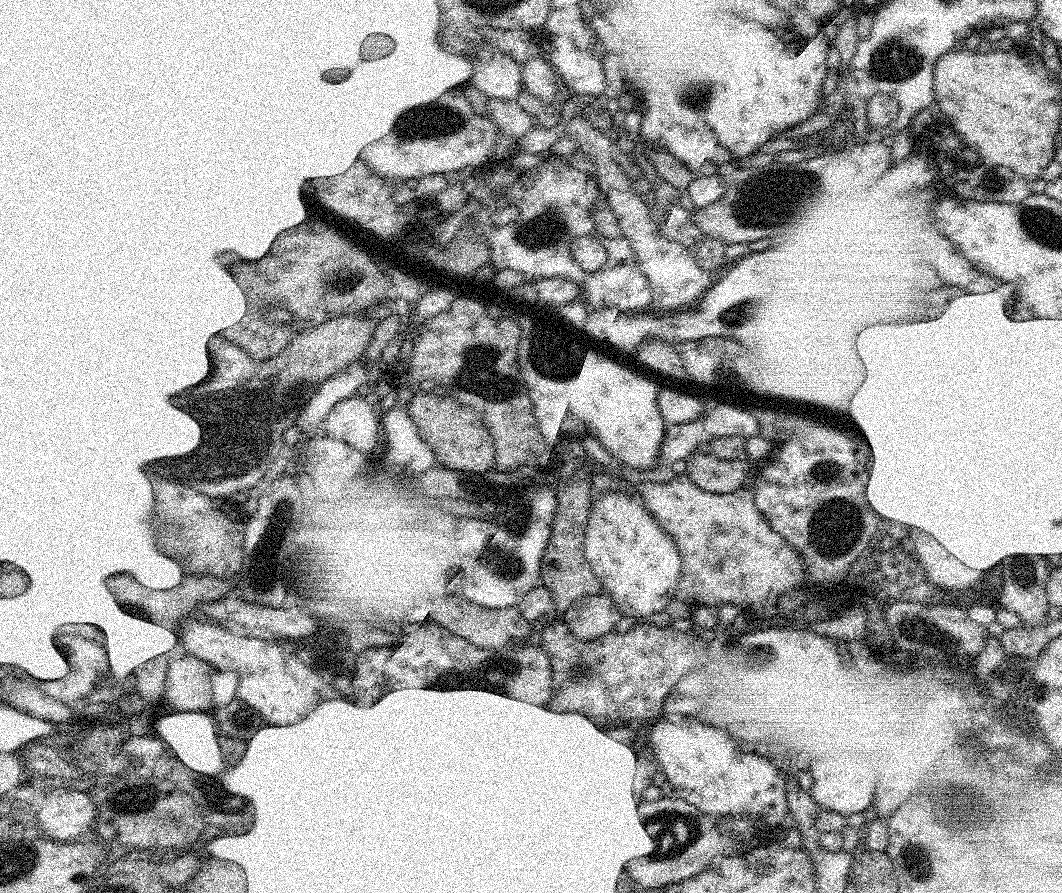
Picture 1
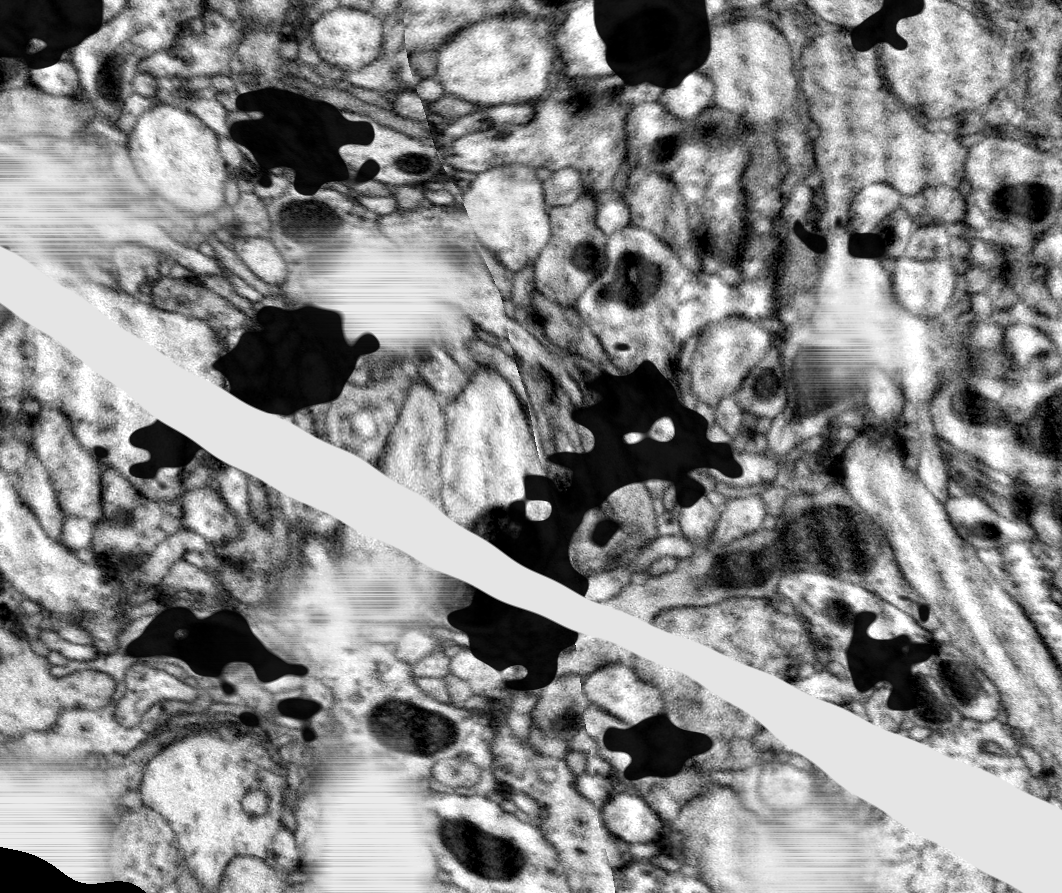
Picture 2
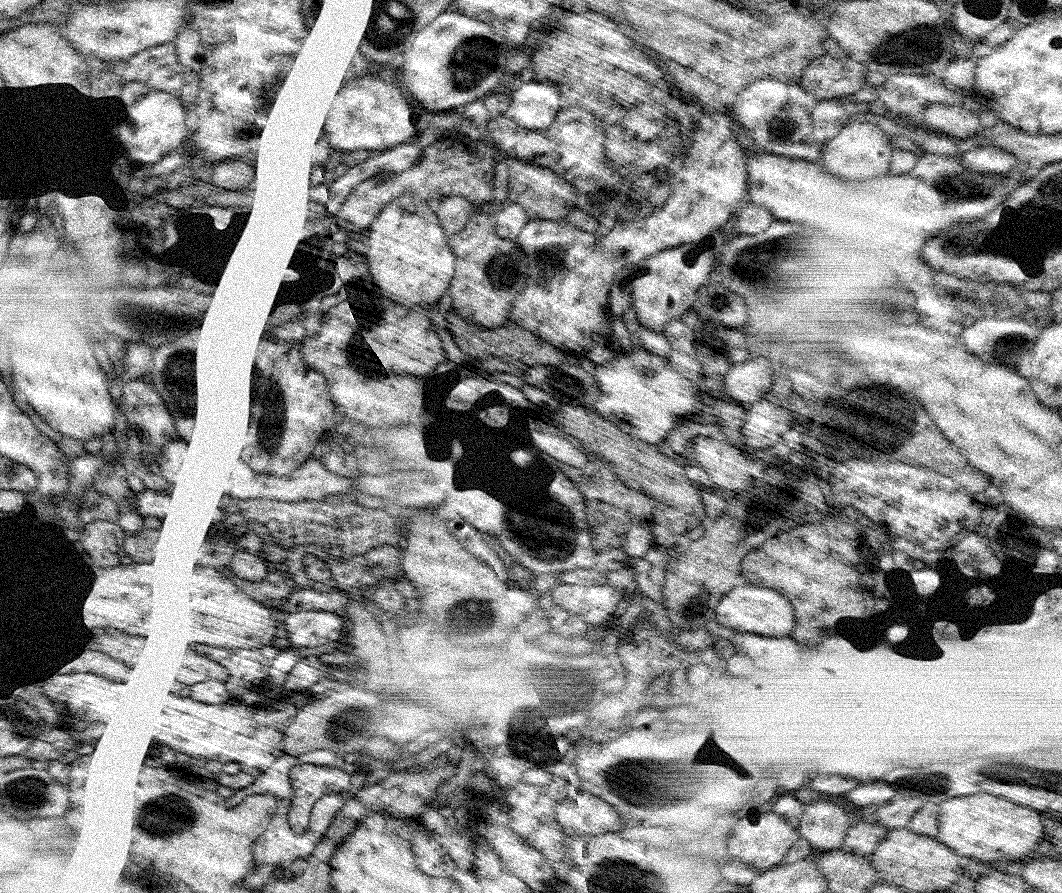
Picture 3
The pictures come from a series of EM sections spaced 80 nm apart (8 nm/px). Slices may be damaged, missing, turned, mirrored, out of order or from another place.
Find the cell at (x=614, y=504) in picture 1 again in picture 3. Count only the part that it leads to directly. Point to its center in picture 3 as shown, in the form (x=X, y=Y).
(x=409, y=255)

